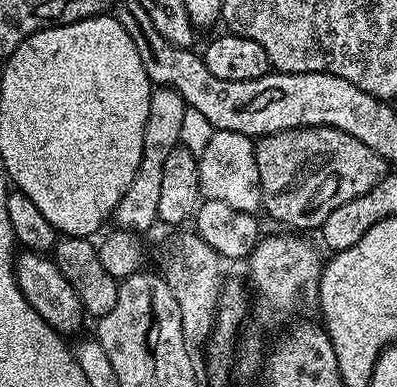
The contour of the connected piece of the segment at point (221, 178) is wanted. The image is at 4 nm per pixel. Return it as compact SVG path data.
M213 130L210 144L198 155L200 167L198 180L200 192L204 198L222 200L238 208L238 212L256 214L262 206L260 181L258 180L258 160L256 159L256 142L247 134L229 130Z

